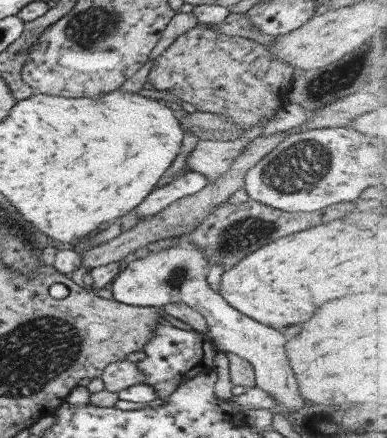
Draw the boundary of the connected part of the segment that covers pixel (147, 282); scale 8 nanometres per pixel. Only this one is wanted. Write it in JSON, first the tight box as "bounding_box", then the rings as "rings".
{"bounding_box":[112,240,309,413],"rings":[[[180,240],[178,244],[170,246],[166,250],[159,252],[150,251],[148,256],[131,261],[124,268],[124,272],[120,272],[118,276],[112,278],[114,279],[114,282],[112,282],[112,294],[115,301],[129,306],[159,308],[172,303],[184,303],[192,307],[204,316],[204,320],[206,320],[206,324],[208,325],[207,337],[211,339],[215,348],[224,353],[232,352],[236,356],[248,360],[256,372],[255,386],[270,395],[278,403],[278,407],[282,407],[282,411],[286,413],[296,412],[307,406],[309,403],[303,398],[300,398],[300,394],[298,394],[298,384],[294,380],[295,374],[290,366],[287,352],[284,352],[284,342],[286,342],[284,336],[280,334],[278,329],[262,325],[250,318],[250,316],[246,316],[239,310],[228,305],[226,300],[219,293],[214,292],[206,281],[209,270],[210,266],[208,260],[206,260],[206,256],[204,256],[204,251],[192,241]]]}

